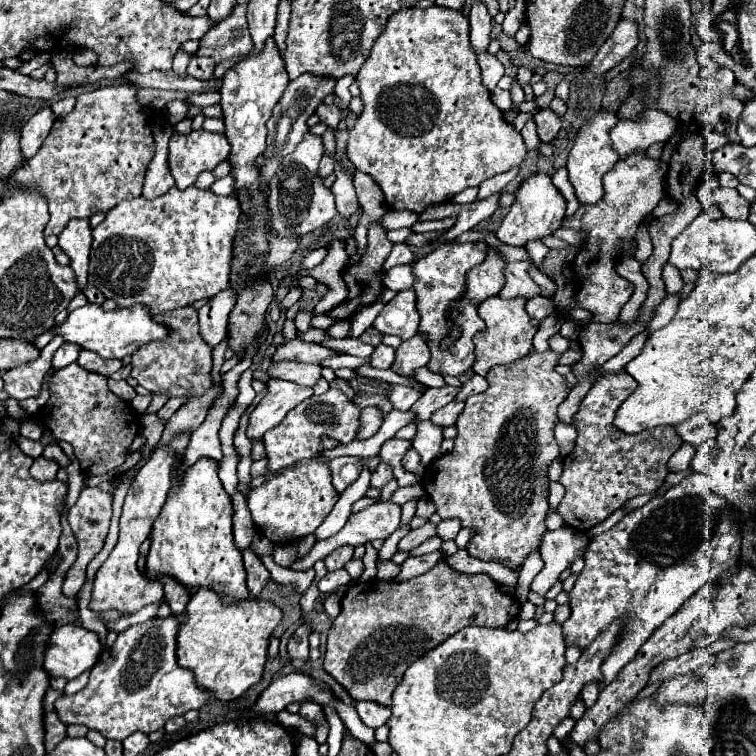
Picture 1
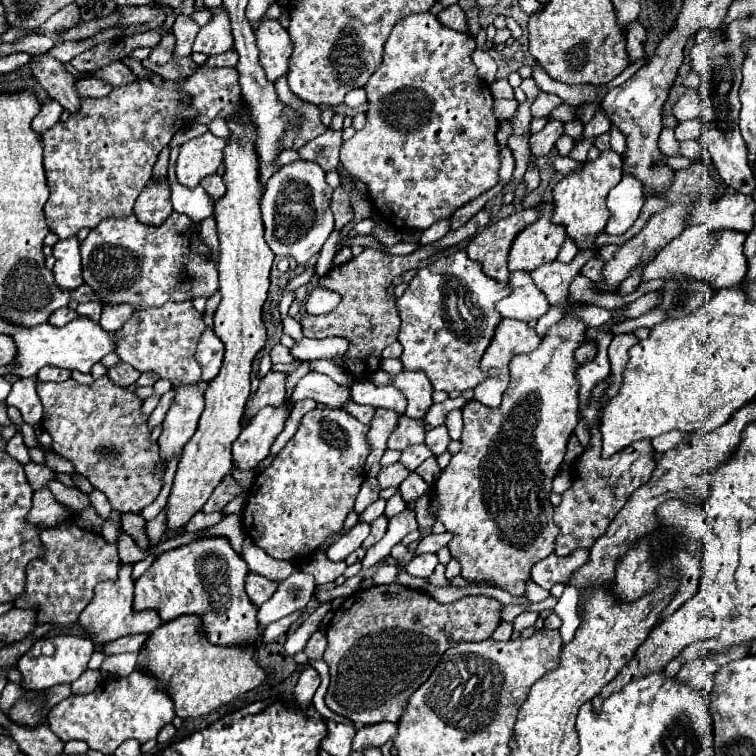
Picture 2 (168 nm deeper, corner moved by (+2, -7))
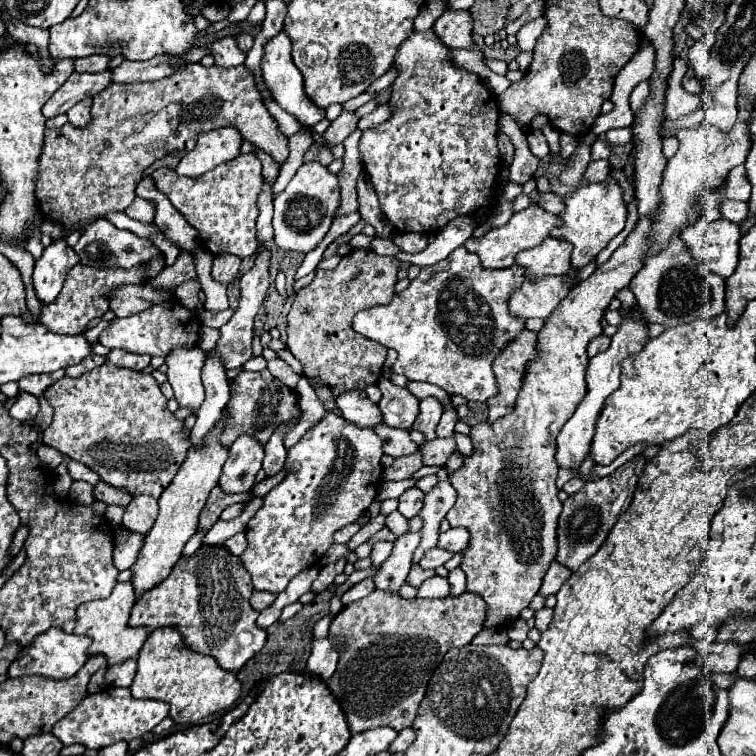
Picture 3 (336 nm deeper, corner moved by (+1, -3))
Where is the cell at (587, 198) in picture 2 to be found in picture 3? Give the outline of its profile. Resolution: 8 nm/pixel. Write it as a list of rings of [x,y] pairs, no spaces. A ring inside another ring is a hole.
[[[610,169],[610,175],[606,177],[606,181],[602,183],[590,183],[590,185],[580,185],[576,187],[572,193],[568,193],[566,197],[562,197],[564,201],[564,211],[558,215],[562,219],[562,225],[560,227],[554,227],[550,231],[552,237],[558,237],[558,239],[566,239],[572,243],[572,265],[574,267],[584,267],[588,261],[592,261],[606,245],[612,237],[616,237],[622,229],[624,229],[624,223],[626,223],[626,201],[624,201],[624,191],[622,191],[622,185],[612,177],[612,169]]]

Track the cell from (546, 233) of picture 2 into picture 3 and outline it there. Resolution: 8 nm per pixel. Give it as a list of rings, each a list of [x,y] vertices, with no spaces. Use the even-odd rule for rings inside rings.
[[[546,237],[540,245],[524,249],[516,255],[516,265],[526,269],[526,277],[564,275],[570,267],[570,243]]]

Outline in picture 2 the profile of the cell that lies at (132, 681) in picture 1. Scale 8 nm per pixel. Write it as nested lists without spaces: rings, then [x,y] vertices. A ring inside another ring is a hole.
[[[135,669],[125,679],[107,681],[91,693],[63,699],[49,711],[47,725],[63,743],[77,739],[85,741],[89,749],[111,755],[127,739],[135,739],[139,743],[155,739],[159,729],[171,723],[173,717],[175,707],[169,695],[165,695],[165,691],[159,691],[157,683],[149,675],[143,675],[143,671]]]

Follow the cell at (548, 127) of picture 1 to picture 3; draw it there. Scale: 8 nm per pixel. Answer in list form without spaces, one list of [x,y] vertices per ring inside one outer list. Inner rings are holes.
[[[538,129],[528,131],[528,145],[530,145],[530,151],[532,151],[538,159],[544,159],[544,157],[550,153],[550,147],[548,147],[548,143],[546,143],[546,137],[544,137],[542,131],[538,131]]]

